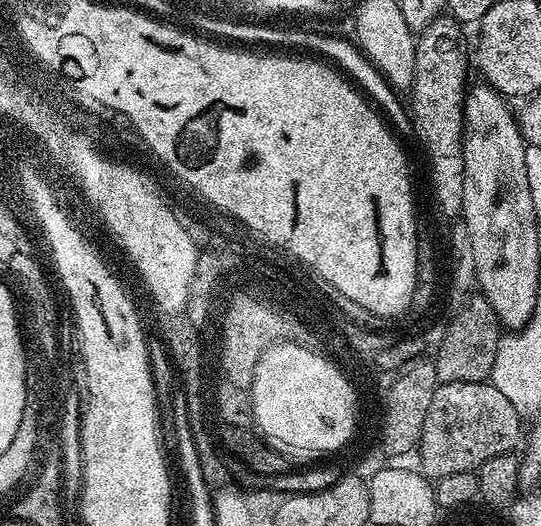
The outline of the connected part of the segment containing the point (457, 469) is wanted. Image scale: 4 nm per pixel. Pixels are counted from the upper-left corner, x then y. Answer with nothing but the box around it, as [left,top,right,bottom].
[420,382,523,478]

